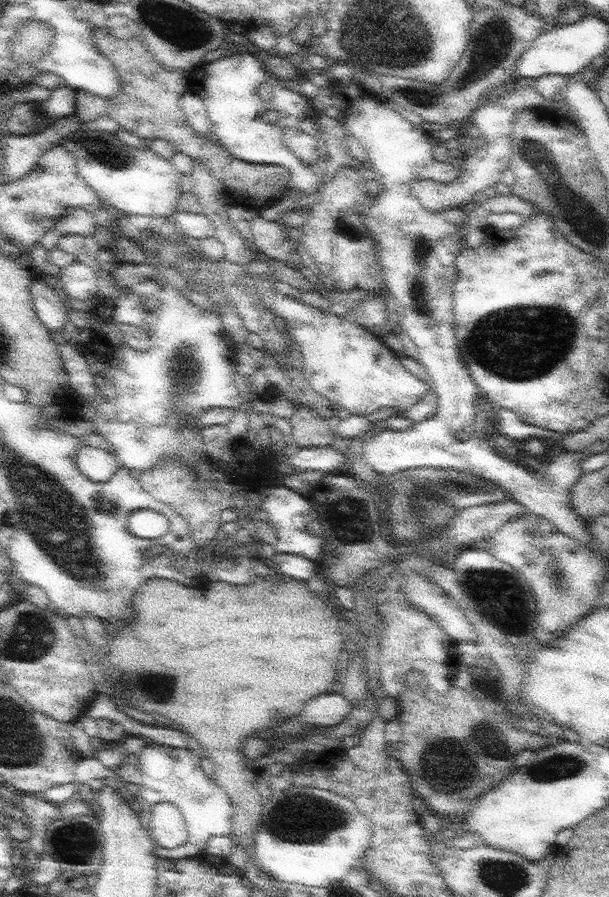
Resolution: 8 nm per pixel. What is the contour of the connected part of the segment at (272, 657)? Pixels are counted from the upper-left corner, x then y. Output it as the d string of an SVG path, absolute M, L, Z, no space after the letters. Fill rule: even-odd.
M280 574L279 576L266 578L258 577L254 582L242 584L242 586L232 585L213 578L211 582L208 582L206 591L203 591L202 588L184 586L184 584L172 580L153 579L144 583L136 591L134 599L132 599L132 606L134 606L134 616L136 618L130 620L126 630L120 630L114 638L108 638L108 645L106 646L108 646L107 652L110 652L110 660L104 662L94 650L90 650L87 655L93 664L106 666L106 668L103 668L105 676L108 676L106 672L108 674L124 672L122 678L114 678L114 680L108 678L112 682L110 684L112 686L112 696L118 700L118 702L114 702L117 706L123 705L142 710L142 712L151 714L157 719L176 724L191 736L196 737L197 742L204 750L204 757L207 757L213 764L215 770L213 779L230 797L233 806L233 831L231 832L233 840L243 847L248 857L252 859L256 833L259 831L260 824L262 824L264 798L259 793L255 783L256 771L247 764L248 759L243 753L243 742L255 732L280 726L284 721L289 721L294 716L300 716L302 710L312 698L332 692L337 679L338 656L342 652L342 636L340 636L340 620L338 620L338 616L341 616L341 613L336 608L338 606L337 600L333 598L331 593L326 594L325 597L320 597L312 592L306 582Z

